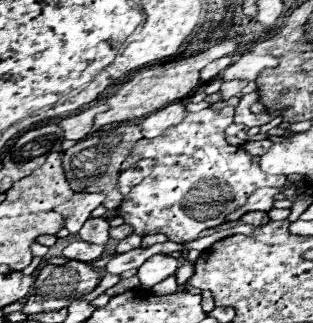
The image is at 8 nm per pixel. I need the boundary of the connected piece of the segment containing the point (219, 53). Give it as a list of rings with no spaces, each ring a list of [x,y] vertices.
[[[222,41],[222,43],[218,43],[218,45],[206,49],[206,51],[198,53],[198,55],[172,59],[170,63],[158,63],[158,65],[150,65],[150,67],[144,67],[144,69],[136,71],[128,81],[124,81],[120,85],[116,95],[108,95],[106,97],[108,111],[98,113],[94,117],[92,131],[98,131],[100,127],[110,125],[110,123],[124,123],[124,121],[148,117],[150,113],[158,111],[160,107],[166,107],[168,103],[182,101],[184,97],[188,97],[198,87],[198,83],[200,83],[200,69],[206,67],[208,63],[216,61],[216,59],[224,57],[224,55],[230,55],[234,49],[236,49],[234,41]]]

